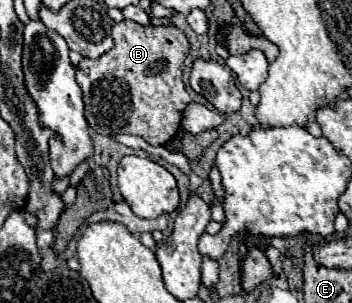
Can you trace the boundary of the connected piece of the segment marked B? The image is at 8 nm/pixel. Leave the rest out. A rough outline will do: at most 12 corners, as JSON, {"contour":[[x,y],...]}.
{"contour":[[113,25],[81,59],[85,119],[165,145],[191,97],[173,25]]}

